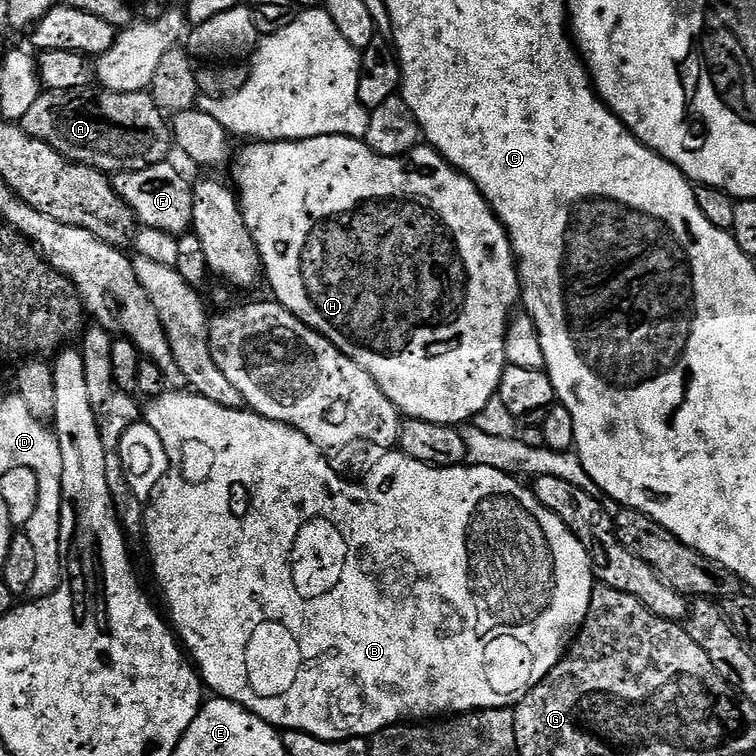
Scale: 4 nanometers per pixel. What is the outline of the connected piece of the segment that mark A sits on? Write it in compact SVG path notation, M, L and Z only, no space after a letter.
M44 90L18 123L26 134L46 142L72 163L85 164L105 174L146 170L146 166L165 163L168 151L174 148L169 121L148 90Z

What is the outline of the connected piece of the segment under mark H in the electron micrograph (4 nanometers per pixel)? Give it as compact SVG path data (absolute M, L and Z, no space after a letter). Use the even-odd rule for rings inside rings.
M319 136L305 140L260 142L236 160L236 184L246 226L260 251L266 284L272 287L275 303L296 315L303 324L321 332L342 354L346 354L386 394L386 398L407 419L464 426L500 391L500 379L508 364L507 330L512 307L518 304L520 273L512 252L508 231L497 218L478 186L469 176L448 163L435 148L417 146L405 156L379 156L363 139L355 136Z

